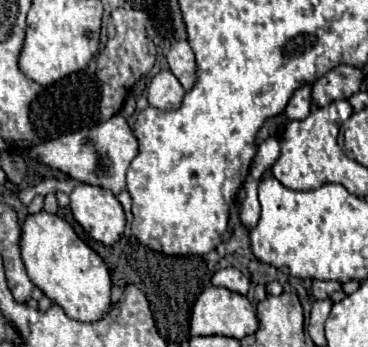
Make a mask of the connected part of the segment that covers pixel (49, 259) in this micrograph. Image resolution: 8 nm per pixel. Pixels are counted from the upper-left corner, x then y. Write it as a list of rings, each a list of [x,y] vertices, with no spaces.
[[[46,212],[28,216],[22,224],[20,246],[22,260],[32,284],[36,284],[52,302],[56,302],[66,312],[66,316],[80,322],[96,322],[110,312],[110,272],[102,258],[78,238],[78,234],[66,220]]]

